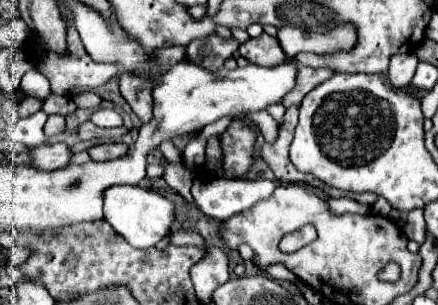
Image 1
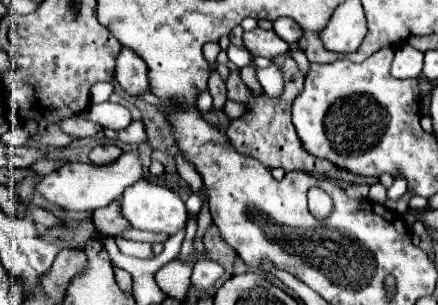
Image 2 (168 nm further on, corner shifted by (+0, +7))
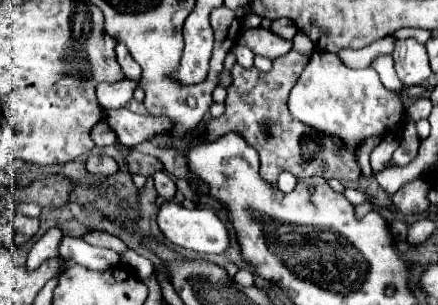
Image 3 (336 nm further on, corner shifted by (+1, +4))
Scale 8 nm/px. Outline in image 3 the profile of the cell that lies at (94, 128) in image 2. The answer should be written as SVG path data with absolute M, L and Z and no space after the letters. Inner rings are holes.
M102 121L102 123L96 123L96 125L92 127L92 141L94 141L98 147L106 147L106 145L118 143L118 137L116 137L116 133Z

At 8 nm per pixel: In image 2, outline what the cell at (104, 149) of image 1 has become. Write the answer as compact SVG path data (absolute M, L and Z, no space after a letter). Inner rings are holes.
M95 146L95 148L89 152L89 160L91 160L93 164L101 166L101 164L111 164L111 162L115 162L121 154L123 154L123 152L121 152L121 148L117 148L117 146Z

